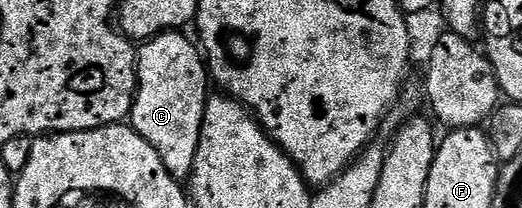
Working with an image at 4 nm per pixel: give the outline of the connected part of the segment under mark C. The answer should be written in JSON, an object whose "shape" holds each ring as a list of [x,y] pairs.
{"shape":[[[171,31],[168,33],[161,33],[158,37],[151,37],[149,41],[141,42],[140,48],[136,53],[136,60],[138,63],[138,87],[134,95],[134,108],[130,110],[128,118],[129,124],[141,135],[146,142],[160,155],[160,159],[164,163],[164,167],[173,175],[179,182],[185,182],[189,178],[192,171],[192,163],[196,163],[196,147],[200,143],[200,131],[202,130],[202,120],[204,119],[204,107],[206,106],[206,98],[208,90],[206,90],[206,81],[208,85],[208,65],[204,60],[203,54],[200,52],[199,46],[186,38],[187,34],[182,31]]]}

